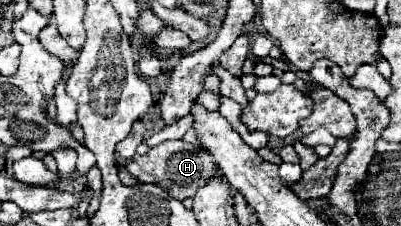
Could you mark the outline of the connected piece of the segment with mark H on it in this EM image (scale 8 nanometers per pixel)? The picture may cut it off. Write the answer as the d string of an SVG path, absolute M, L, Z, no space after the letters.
M167 140L161 142L155 148L149 148L149 152L145 156L135 154L135 158L131 158L131 162L123 162L123 168L137 178L137 182L151 182L151 184L159 184L163 190L167 190L171 196L175 196L177 200L185 200L185 198L193 198L195 192L199 190L199 186L205 186L211 178L219 178L221 172L215 166L215 160L211 158L211 154L207 154L207 150L193 146L185 140Z

